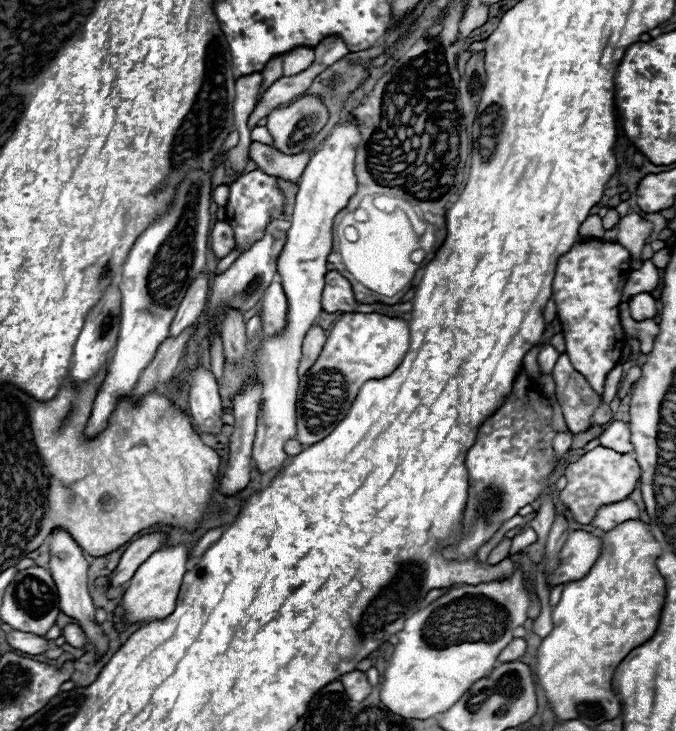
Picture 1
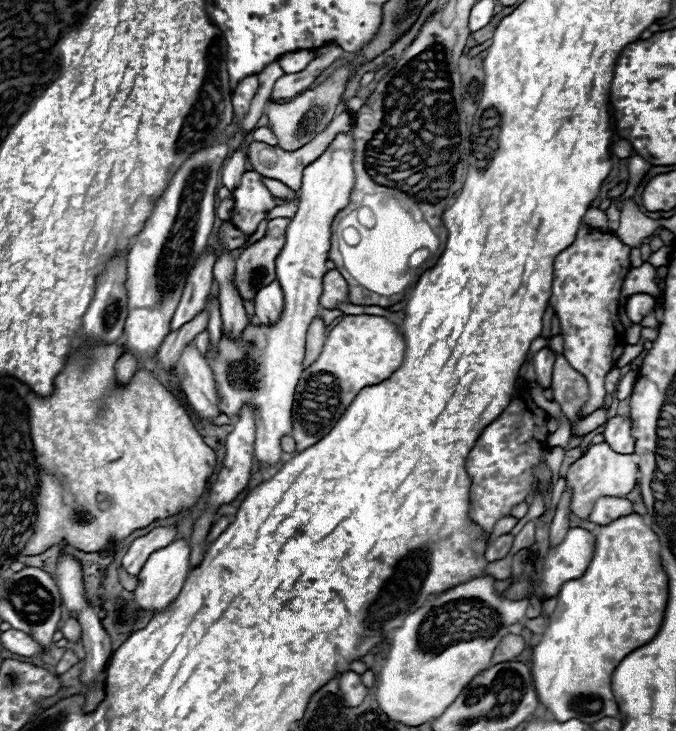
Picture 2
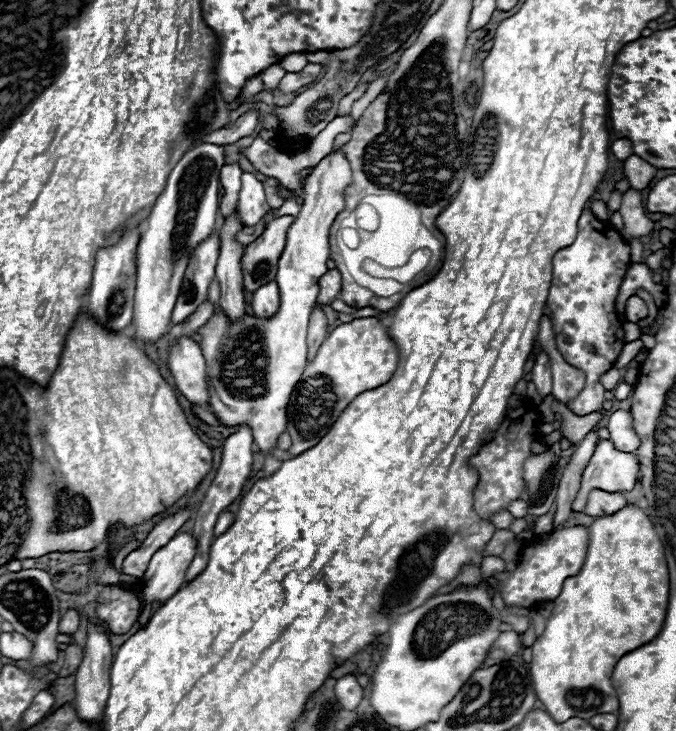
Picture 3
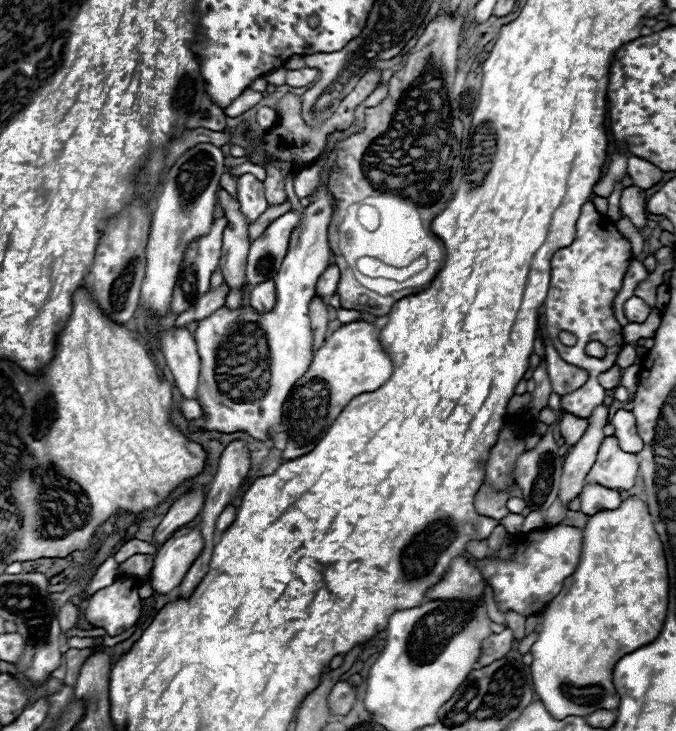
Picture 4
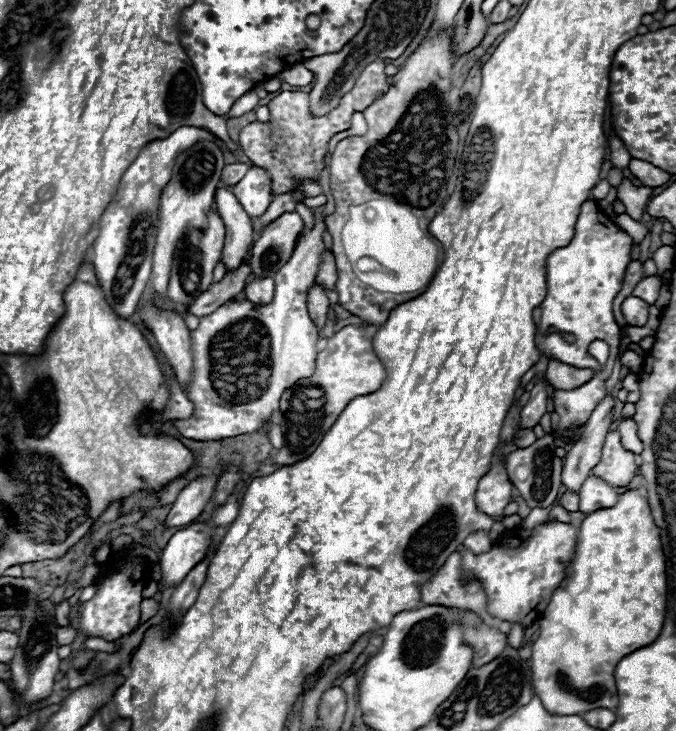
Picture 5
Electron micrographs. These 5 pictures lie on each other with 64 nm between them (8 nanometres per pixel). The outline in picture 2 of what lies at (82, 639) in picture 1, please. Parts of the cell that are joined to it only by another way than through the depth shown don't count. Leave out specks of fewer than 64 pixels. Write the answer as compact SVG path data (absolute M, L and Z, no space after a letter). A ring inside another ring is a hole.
M70 616L70 618L60 626L60 632L64 634L66 640L72 640L72 642L74 642L74 640L78 640L80 634L82 634L82 630L80 630L80 622L78 622L76 618Z

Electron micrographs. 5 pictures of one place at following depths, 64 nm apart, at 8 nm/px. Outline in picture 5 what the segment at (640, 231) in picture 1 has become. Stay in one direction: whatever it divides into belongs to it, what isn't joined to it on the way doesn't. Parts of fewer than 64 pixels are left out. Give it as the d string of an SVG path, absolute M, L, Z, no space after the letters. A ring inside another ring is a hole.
M624 178L622 184L618 186L618 200L622 200L622 204L626 206L626 214L630 214L634 220L642 220L650 196L652 196L652 188L648 186L636 188L628 178Z

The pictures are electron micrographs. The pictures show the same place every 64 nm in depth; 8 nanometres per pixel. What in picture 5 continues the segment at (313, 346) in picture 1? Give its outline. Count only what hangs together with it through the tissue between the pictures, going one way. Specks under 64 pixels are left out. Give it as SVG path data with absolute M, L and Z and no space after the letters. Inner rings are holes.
M314 282L314 286L308 290L308 312L320 330L324 328L324 324L328 320L326 318L328 308L330 308L330 302L326 298L326 290L318 282Z

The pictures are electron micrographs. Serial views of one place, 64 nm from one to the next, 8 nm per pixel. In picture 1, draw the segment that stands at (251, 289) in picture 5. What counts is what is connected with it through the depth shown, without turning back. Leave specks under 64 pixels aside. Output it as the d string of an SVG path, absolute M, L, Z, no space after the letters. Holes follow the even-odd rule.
M274 280L262 300L260 300L262 308L260 308L260 318L262 318L262 328L268 336L280 332L286 324L286 312L288 312L288 300L286 294L282 290L282 284L278 280Z

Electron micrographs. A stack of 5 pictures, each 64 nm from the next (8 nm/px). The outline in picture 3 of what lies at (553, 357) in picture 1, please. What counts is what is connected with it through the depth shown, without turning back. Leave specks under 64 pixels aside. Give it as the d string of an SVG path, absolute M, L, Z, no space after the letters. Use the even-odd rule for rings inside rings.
M542 352L536 358L536 364L532 368L532 382L536 384L536 390L542 398L546 398L552 392L552 374L550 374L550 360Z

